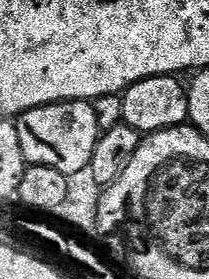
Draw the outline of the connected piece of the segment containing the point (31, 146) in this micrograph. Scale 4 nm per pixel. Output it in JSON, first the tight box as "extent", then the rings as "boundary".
{"extent":[16,101,100,175],"boundary":[[[61,101],[44,107],[36,107],[23,113],[16,121],[20,135],[20,147],[30,165],[52,167],[67,175],[85,174],[96,151],[100,136],[98,120],[93,104],[89,101]]]}

